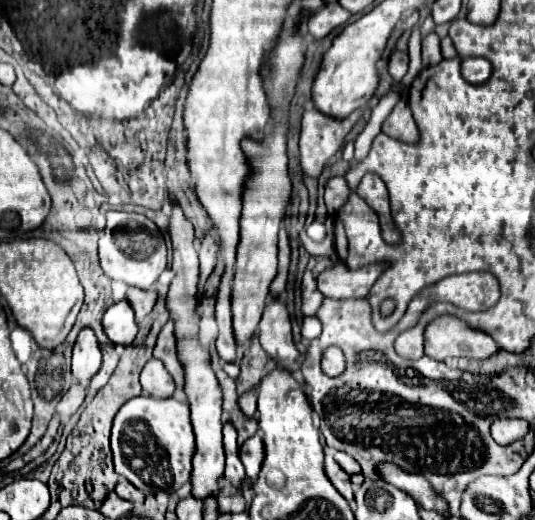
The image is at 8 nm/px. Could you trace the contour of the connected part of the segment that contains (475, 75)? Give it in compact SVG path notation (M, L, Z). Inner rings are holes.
M467 58L462 62L461 73L468 82L481 84L491 76L492 66L490 62L484 58Z

